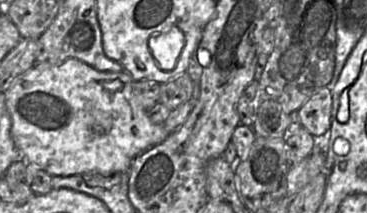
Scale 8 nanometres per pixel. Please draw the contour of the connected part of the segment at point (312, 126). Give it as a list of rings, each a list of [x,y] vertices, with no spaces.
[[[323,87],[297,110],[301,126],[314,137],[322,136],[330,129],[332,105],[332,90]]]

